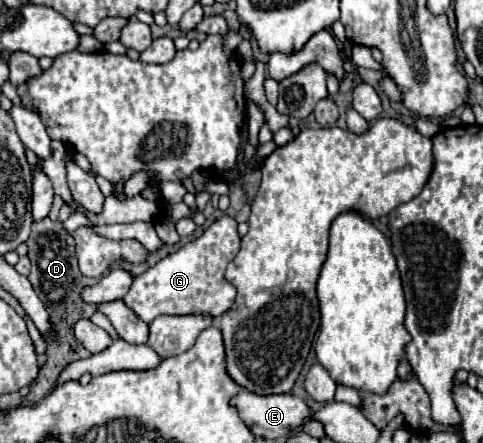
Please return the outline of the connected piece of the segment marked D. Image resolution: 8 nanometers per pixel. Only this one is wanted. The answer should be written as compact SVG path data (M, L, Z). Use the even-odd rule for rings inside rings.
M49 218L41 220L41 222L33 222L31 228L31 236L27 240L29 246L29 258L31 258L31 274L27 276L29 282L33 284L37 296L41 298L41 302L45 304L47 312L49 312L49 320L55 326L55 336L51 338L43 338L47 344L47 362L45 366L39 370L39 376L35 378L35 382L31 384L31 390L27 394L27 398L23 398L23 402L27 404L35 404L41 398L45 398L45 394L49 394L49 390L53 390L57 376L61 374L61 370L81 358L89 358L91 354L75 340L73 336L73 326L79 318L91 318L91 314L95 312L95 306L85 306L85 302L81 302L81 286L85 286L85 282L93 284L93 278L85 278L79 272L77 266L77 254L75 254L75 246L73 246L73 236L61 226L61 222L51 222Z

